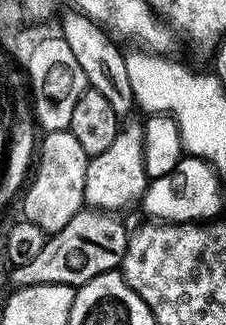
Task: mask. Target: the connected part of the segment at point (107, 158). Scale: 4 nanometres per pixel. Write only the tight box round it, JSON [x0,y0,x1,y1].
[84,122,148,212]

